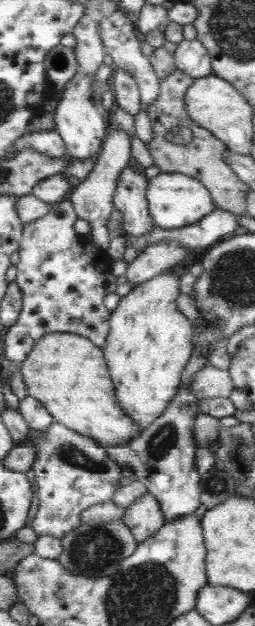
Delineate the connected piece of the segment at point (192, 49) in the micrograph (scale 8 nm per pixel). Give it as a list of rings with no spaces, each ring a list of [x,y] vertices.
[[[182,39],[173,53],[177,70],[184,71],[189,78],[200,79],[212,75],[211,56],[198,40]]]

